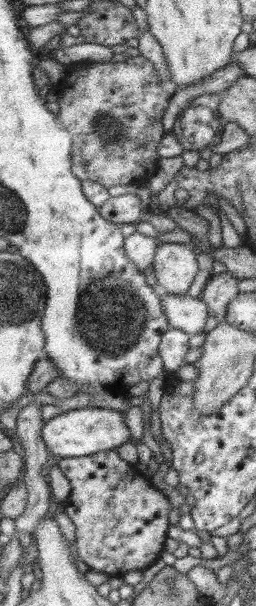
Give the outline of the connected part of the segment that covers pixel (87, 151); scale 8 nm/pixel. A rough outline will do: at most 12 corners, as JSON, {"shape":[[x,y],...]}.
{"shape":[[142,55],[68,70],[74,176],[147,182],[173,88]]}

